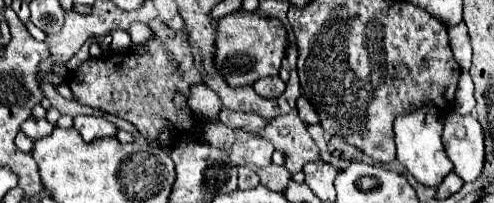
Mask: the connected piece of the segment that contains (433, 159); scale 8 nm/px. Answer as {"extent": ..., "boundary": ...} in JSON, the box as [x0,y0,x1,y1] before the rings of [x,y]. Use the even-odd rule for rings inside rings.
{"extent":[395,104,453,186],"boundary":[[[433,104],[419,106],[395,118],[397,160],[417,178],[417,182],[425,186],[439,186],[443,178],[453,170],[453,164],[447,158],[441,144],[441,130],[443,130],[443,114]]]}

